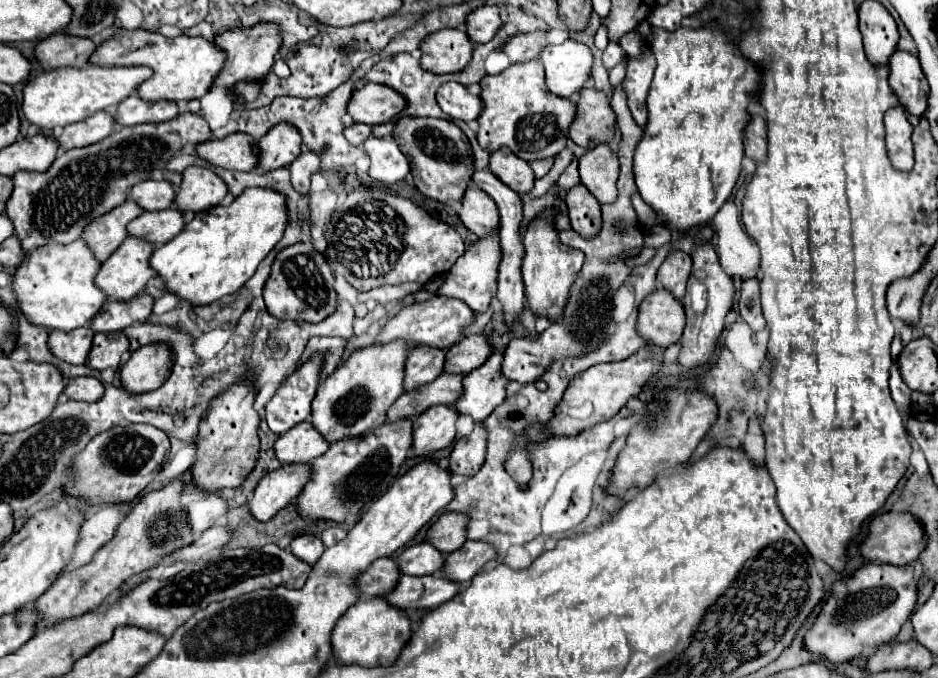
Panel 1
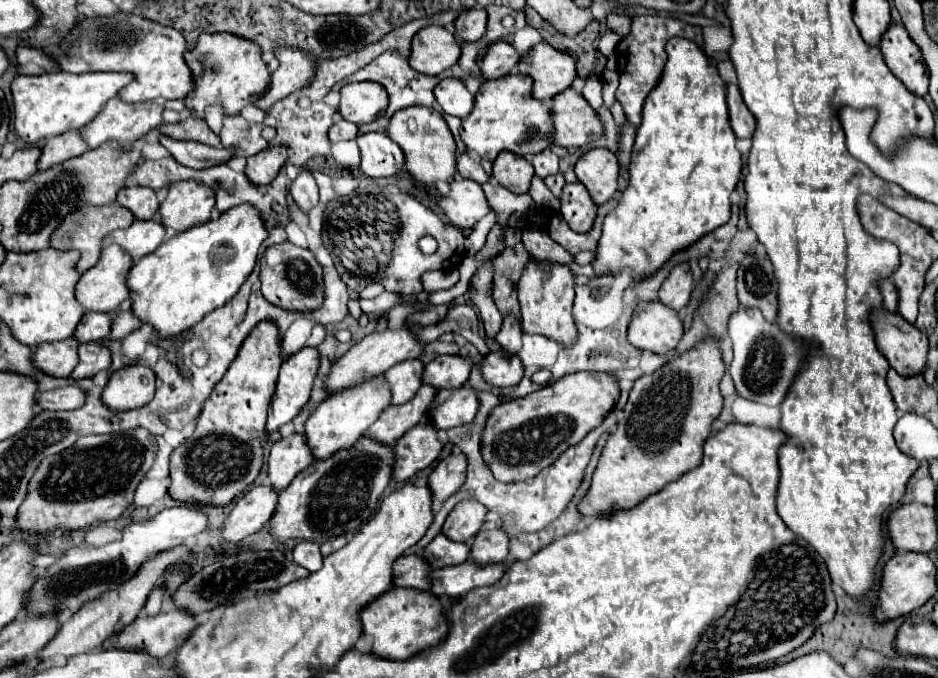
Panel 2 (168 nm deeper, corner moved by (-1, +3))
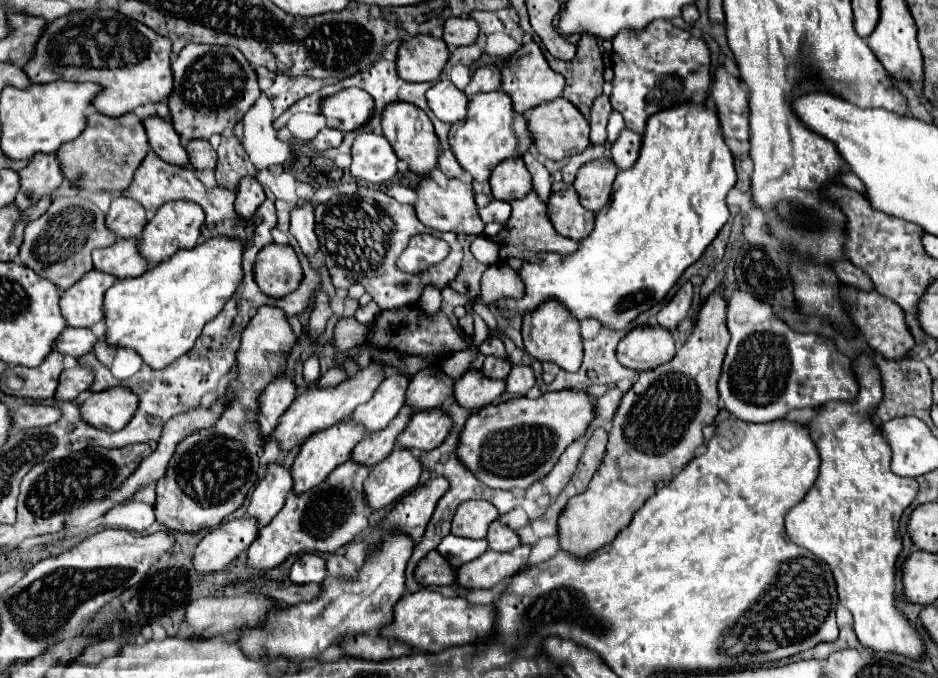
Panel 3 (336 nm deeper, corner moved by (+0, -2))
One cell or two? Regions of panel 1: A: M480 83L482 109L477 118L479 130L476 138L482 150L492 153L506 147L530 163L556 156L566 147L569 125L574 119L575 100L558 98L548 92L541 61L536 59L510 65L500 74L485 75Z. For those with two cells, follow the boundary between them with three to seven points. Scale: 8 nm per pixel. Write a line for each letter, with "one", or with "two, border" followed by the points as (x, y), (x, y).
A: one

